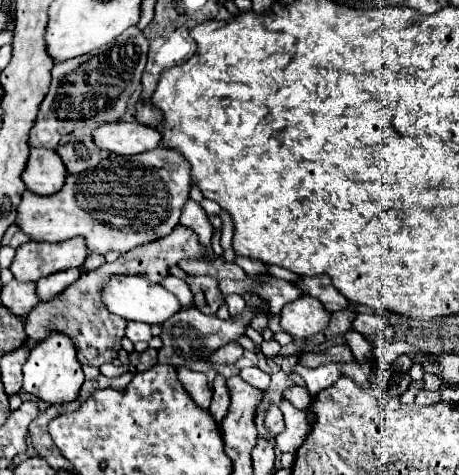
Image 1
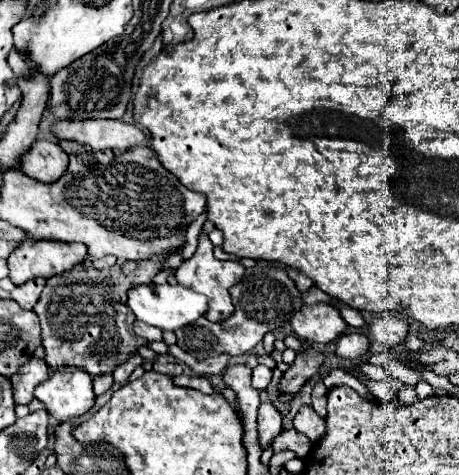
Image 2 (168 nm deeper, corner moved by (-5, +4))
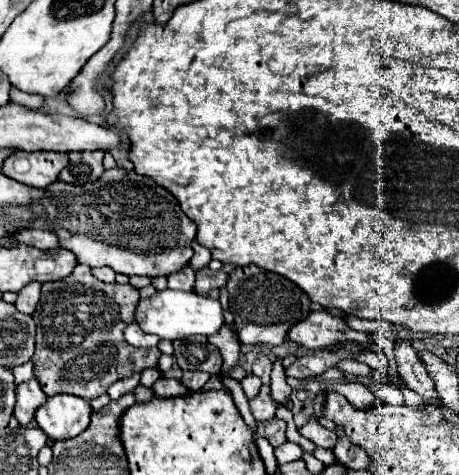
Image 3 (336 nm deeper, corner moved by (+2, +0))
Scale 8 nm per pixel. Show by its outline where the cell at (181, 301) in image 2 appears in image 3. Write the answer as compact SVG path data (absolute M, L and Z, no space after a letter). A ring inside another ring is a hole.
M163 289L157 291L151 299L141 299L135 311L135 321L141 325L145 333L153 333L161 339L169 341L187 341L193 335L213 335L217 333L225 319L223 319L223 309L217 299L211 299L207 295L197 295L197 293L187 293L187 291L173 291L173 289Z

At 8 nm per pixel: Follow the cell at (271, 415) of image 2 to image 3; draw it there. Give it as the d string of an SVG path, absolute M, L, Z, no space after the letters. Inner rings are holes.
M262 385L261 393L249 401L251 405L251 413L257 421L263 421L263 419L273 419L275 417L275 411L277 411L277 403L271 399L270 386Z

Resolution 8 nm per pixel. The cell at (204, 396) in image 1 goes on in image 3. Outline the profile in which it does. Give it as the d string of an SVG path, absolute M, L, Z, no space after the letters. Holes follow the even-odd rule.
M159 377L151 389L157 397L179 397L179 395L187 393L187 389L181 385L181 381L167 379L167 377Z

